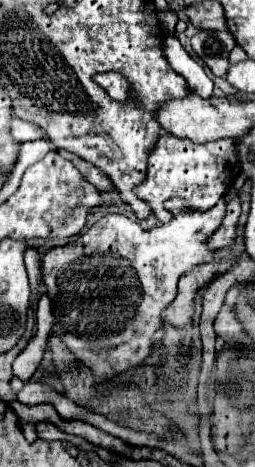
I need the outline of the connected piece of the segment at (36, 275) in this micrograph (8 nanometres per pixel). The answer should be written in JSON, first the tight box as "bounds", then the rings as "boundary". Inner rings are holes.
{"bounds":[25,247,41,299],"boundary":[[[29,247],[25,251],[25,267],[29,275],[29,285],[31,285],[31,299],[39,297],[39,287],[41,287],[41,259],[37,249]]]}

